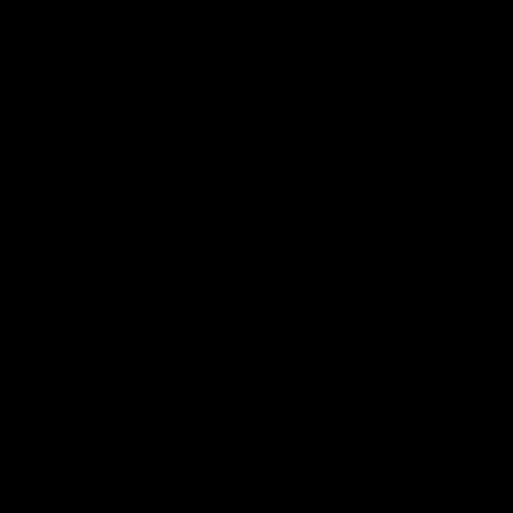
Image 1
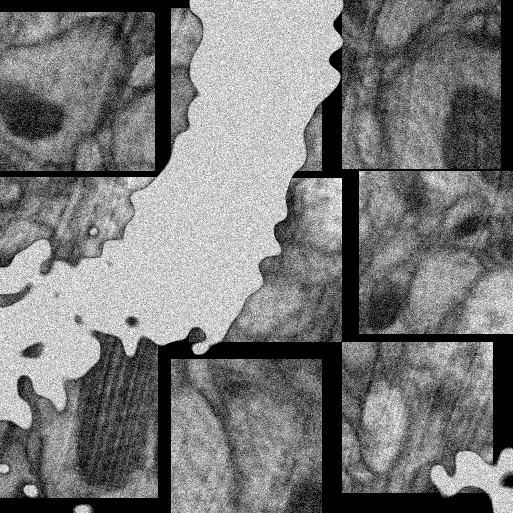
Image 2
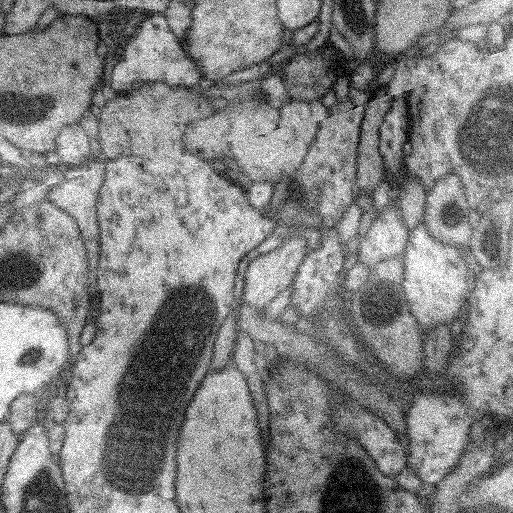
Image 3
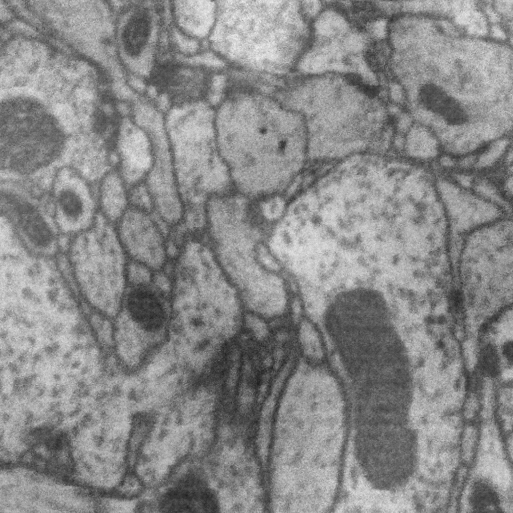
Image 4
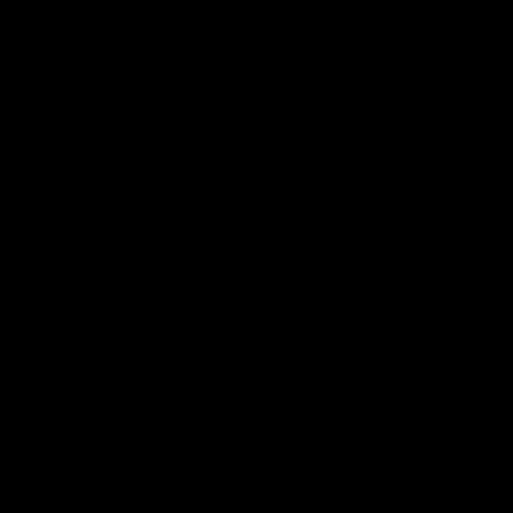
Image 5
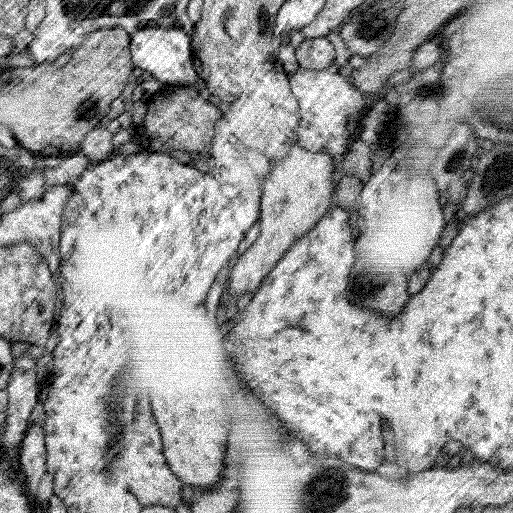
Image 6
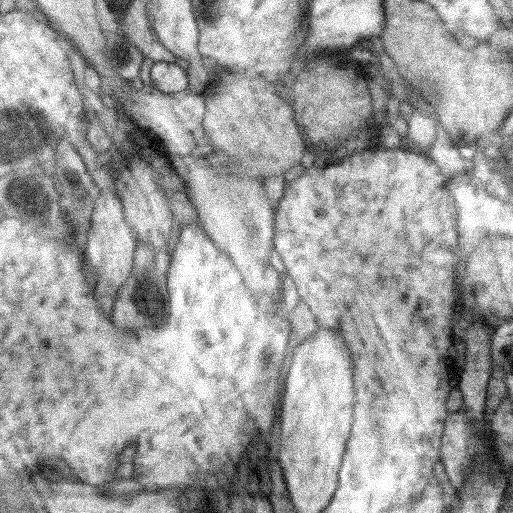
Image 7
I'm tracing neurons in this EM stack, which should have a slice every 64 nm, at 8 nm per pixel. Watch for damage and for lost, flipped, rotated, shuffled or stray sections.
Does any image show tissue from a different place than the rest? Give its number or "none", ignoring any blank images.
none

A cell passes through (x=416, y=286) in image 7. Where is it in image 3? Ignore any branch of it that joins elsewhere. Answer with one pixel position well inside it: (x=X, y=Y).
(x=175, y=236)

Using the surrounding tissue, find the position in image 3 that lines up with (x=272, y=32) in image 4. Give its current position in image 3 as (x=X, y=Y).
(x=215, y=40)

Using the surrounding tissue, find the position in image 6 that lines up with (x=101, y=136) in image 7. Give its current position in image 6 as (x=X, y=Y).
(x=423, y=111)

